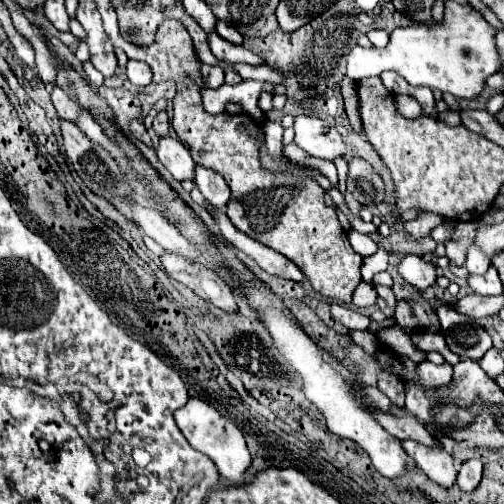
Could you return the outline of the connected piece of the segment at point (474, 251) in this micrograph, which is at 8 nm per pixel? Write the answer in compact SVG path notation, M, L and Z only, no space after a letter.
M471 244L467 250L467 270L471 274L485 274L487 268L491 264L491 258L485 258L485 254L481 254L481 248L477 244Z

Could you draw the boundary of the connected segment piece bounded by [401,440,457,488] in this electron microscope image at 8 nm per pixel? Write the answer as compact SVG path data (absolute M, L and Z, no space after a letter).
M405 440L401 442L403 450L415 460L417 468L421 468L433 482L451 488L457 478L457 470L453 466L453 456L443 446L421 446L419 442Z

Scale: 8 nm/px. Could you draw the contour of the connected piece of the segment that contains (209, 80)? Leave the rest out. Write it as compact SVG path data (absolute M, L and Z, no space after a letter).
M201 64L201 70L203 70L203 82L207 88L219 88L225 84L225 75L219 66Z

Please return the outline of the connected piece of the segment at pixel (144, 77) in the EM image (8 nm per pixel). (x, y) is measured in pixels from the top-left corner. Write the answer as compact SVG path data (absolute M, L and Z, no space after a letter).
M129 60L127 62L127 76L135 86L147 86L153 80L149 64L145 64L141 60Z

